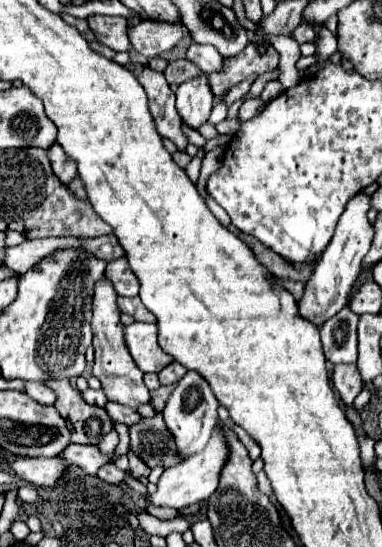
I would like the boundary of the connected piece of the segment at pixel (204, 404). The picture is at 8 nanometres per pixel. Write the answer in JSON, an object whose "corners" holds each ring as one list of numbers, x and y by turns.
{"corners":[[188,372,174,388,174,392,170,394,166,408,162,410,164,420,168,430,174,434,178,452,182,454,182,458,188,458,190,454,196,454,198,450,202,450,202,446,206,446,206,442,210,440,210,434,214,430,214,426,218,424,218,400,212,394,208,382,198,374,198,372]]}

